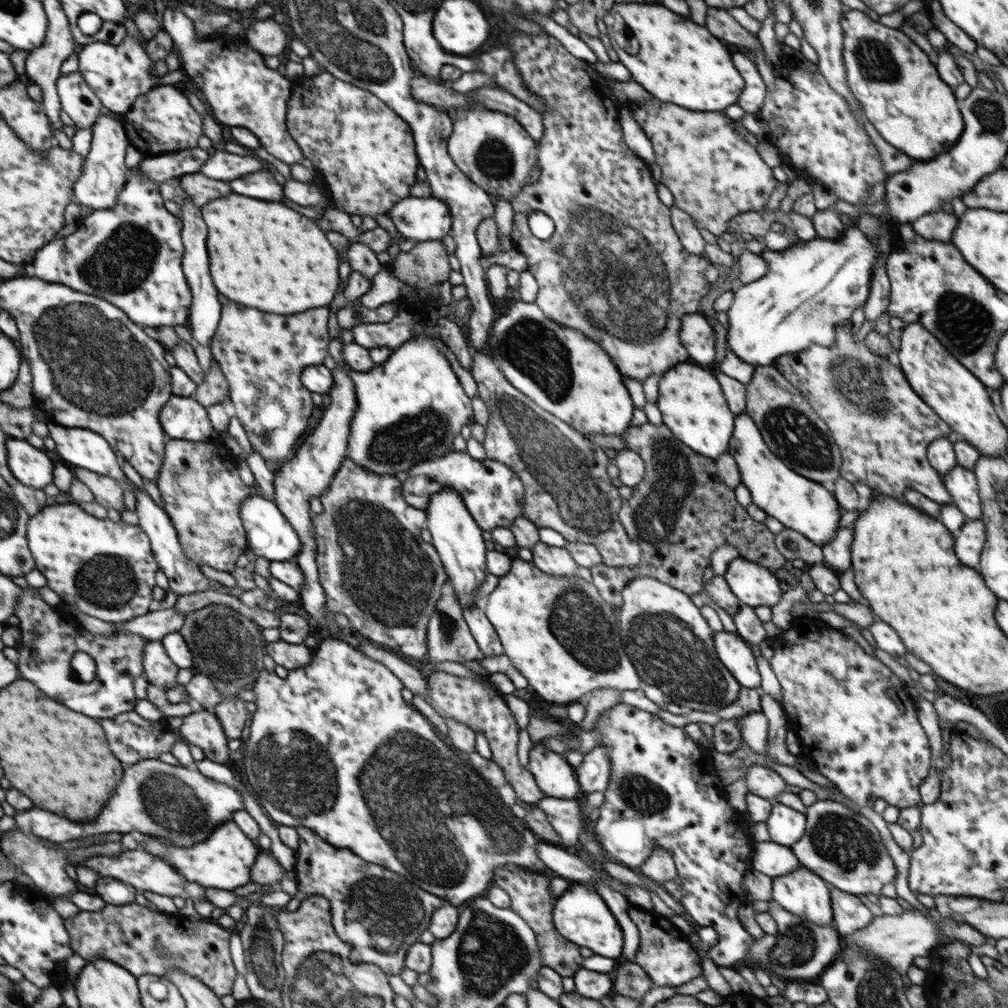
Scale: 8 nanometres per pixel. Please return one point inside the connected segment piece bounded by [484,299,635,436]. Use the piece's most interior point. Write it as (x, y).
(562, 371)

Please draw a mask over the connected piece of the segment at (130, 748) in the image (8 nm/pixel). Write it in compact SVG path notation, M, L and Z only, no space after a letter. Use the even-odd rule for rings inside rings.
M123 712L114 718L104 719L104 732L108 732L108 744L112 744L112 752L124 760L124 764L136 764L147 759L159 759L162 753L168 753L176 743L172 729L162 725L160 721L142 718L137 712Z

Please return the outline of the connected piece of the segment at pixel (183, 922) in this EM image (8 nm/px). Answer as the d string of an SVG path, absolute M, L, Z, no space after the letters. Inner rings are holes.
M107 904L98 912L80 911L65 920L65 929L78 956L86 961L103 958L115 961L138 978L142 975L166 977L172 970L183 970L203 981L216 996L230 995L237 977L230 957L228 941L231 935L208 919L192 921L179 913L150 911L140 904Z

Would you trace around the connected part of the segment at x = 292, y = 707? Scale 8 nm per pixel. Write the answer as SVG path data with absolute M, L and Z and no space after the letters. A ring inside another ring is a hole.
M332 636L324 638L320 647L317 647L314 652L312 652L312 660L310 661L310 664L306 664L306 666L296 670L288 671L287 678L280 680L272 673L261 674L256 680L256 683L250 688L251 692L255 694L255 704L257 709L251 714L252 721L250 722L250 735L248 736L248 741L245 742L246 751L244 752L244 774L246 774L246 778L248 778L248 784L250 784L250 786L252 786L252 790L254 790L256 799L260 801L260 806L268 812L268 816L270 816L270 818L278 825L292 827L304 826L309 828L333 847L339 849L344 848L344 850L352 851L361 859L364 858L366 862L378 864L378 866L384 866L384 868L392 870L392 872L396 872L396 874L402 874L402 876L410 878L414 884L418 884L418 887L422 888L422 890L426 890L426 892L430 892L430 894L434 894L434 896L438 896L441 899L448 900L450 904L456 904L456 906L464 904L466 900L481 897L482 893L485 890L488 890L488 887L492 886L493 872L496 867L508 866L514 868L518 866L530 871L534 870L537 873L552 875L552 871L539 859L535 849L536 843L540 842L540 838L537 837L529 829L529 827L524 825L524 821L522 819L519 819L512 814L509 806L499 798L498 791L492 787L482 775L480 776L480 774L476 774L476 769L474 770L474 768L470 766L468 758L464 758L464 756L460 758L461 756L460 754L458 755L458 750L452 750L452 748L449 748L444 744L444 742L442 742L442 740L440 740L431 722L426 719L426 717L424 717L424 715L422 715L422 713L420 713L420 711L418 711L411 703L404 700L402 697L402 690L404 690L404 688L403 683L392 672L390 672L384 664L366 657L359 648L353 648L346 642L339 640L338 638L332 638Z

